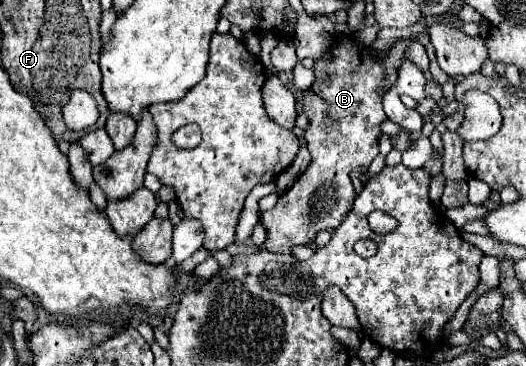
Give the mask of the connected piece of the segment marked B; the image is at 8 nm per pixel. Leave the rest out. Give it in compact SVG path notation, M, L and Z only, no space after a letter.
M340 37L340 43L334 43L320 59L314 61L314 83L308 91L302 93L302 111L308 117L308 127L304 131L304 137L308 141L308 151L312 155L312 163L296 179L296 183L290 187L290 191L282 193L278 197L278 203L272 211L264 211L260 215L260 223L268 233L268 239L264 241L264 249L270 253L284 253L292 255L292 247L298 245L312 245L316 235L320 231L332 231L336 229L348 211L352 209L352 203L356 199L350 173L356 167L370 167L372 159L378 155L378 139L382 135L382 123L388 119L382 109L382 85L386 79L386 61L388 55L378 55L372 47L360 45L354 37Z

